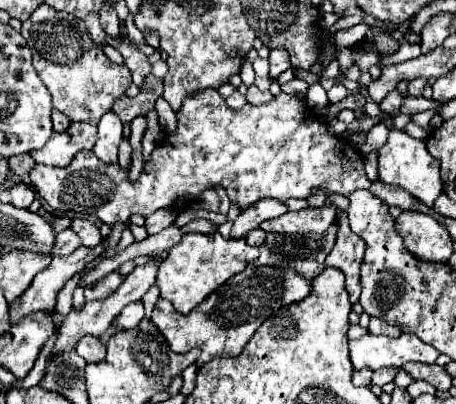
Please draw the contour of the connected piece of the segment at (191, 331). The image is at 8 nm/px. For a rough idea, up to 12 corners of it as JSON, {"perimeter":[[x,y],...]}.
{"perimeter":[[247,266],[189,314],[159,298],[173,352],[237,356],[265,318],[303,300],[291,268]]}

